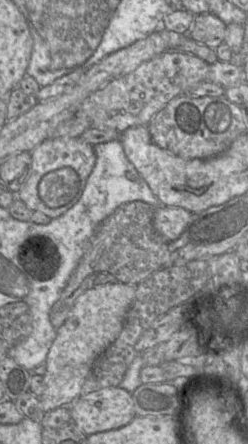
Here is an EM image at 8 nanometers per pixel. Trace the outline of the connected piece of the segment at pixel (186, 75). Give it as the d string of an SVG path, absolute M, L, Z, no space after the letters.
M165 51L92 93L83 101L75 116L86 116L92 128L115 129L120 133L130 127L148 125L169 101L205 81L209 67L210 64L195 55Z

